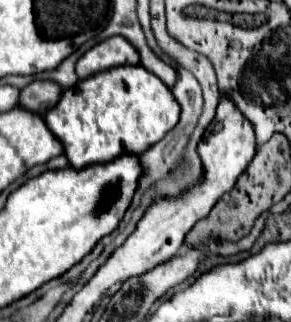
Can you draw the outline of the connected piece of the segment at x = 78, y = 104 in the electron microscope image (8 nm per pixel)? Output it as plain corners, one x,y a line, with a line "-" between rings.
127,64
97,72
67,88
61,100
45,112
45,122
61,140
69,164
73,168
85,168
89,164
109,162
125,152
143,154
177,124
179,112
179,102
163,80
141,64

